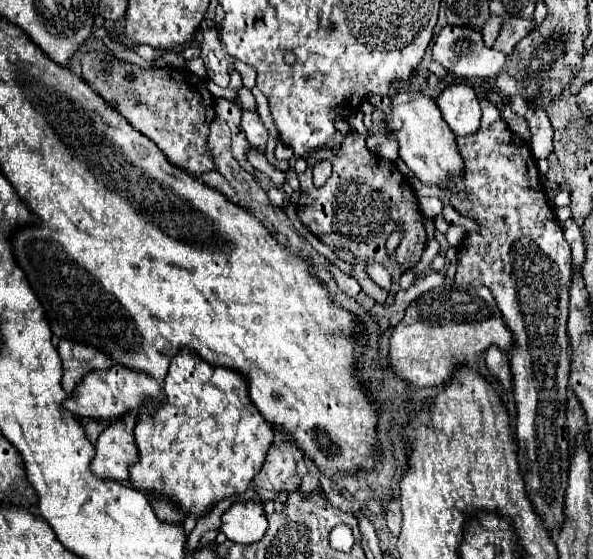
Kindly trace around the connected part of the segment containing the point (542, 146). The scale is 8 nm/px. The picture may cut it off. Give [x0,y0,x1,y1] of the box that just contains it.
[524,106,552,158]

